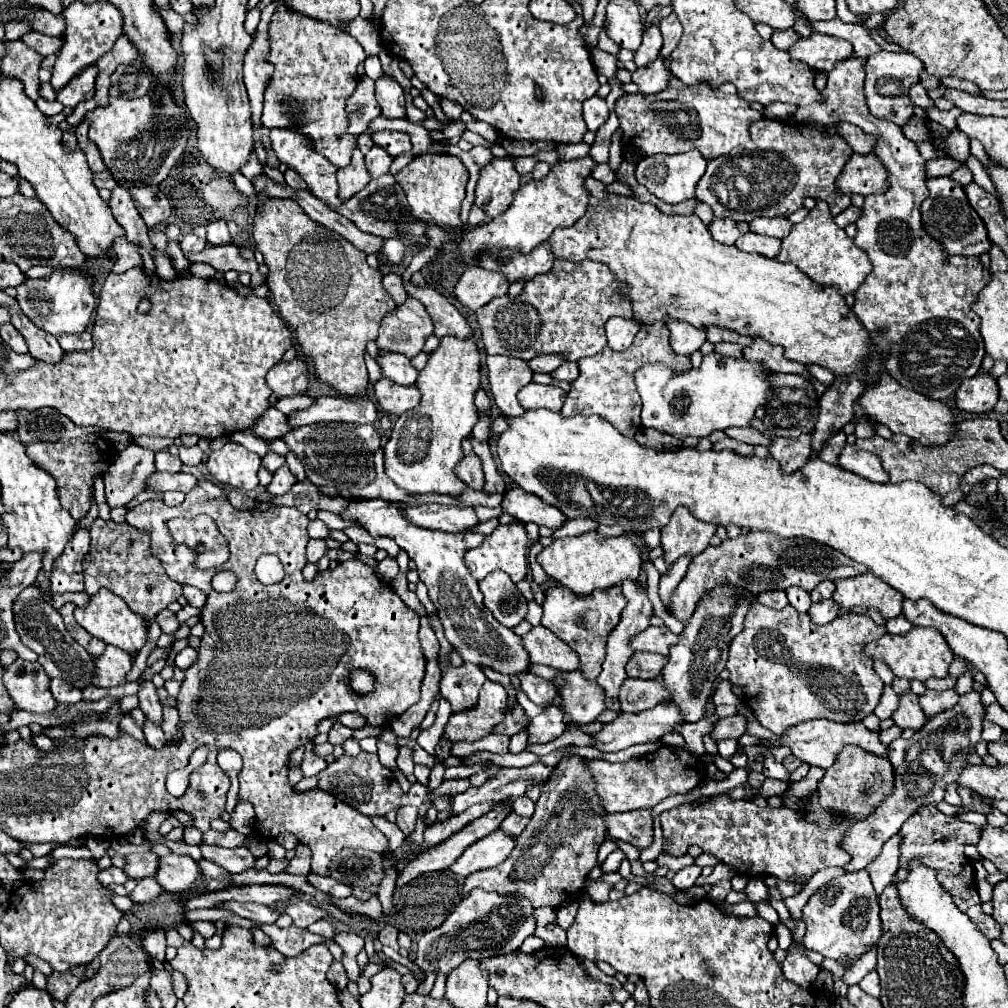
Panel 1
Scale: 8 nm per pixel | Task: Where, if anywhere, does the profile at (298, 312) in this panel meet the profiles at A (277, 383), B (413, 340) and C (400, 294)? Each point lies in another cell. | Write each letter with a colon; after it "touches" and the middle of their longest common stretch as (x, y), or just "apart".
A: touches (308, 363)
B: touches (381, 320)
C: touches (387, 292)

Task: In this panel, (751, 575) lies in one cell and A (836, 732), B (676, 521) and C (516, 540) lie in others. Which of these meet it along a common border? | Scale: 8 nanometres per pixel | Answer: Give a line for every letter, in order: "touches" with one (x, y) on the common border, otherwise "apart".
A: apart
B: touches (701, 551)
C: apart

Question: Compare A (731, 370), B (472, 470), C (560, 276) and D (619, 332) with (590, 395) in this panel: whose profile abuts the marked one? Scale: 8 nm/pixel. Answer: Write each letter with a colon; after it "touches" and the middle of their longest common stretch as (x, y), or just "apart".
A: touches (637, 388)
B: apart
C: touches (590, 355)
D: touches (629, 344)

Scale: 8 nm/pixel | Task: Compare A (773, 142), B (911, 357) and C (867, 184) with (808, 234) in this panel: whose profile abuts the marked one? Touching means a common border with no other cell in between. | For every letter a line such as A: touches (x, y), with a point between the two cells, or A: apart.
A: touches (827, 205)
B: touches (869, 261)
C: apart

